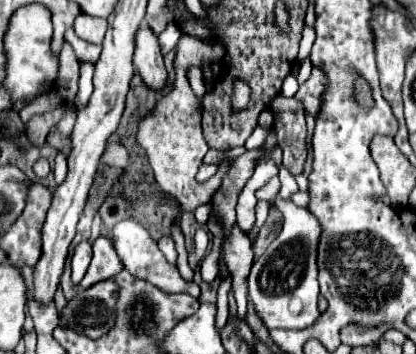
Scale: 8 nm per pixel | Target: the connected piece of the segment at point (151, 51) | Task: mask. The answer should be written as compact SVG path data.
M140 29L136 35L136 51L134 51L134 65L142 75L142 81L154 89L156 93L166 89L168 71L164 67L164 59L158 47L158 39L150 29Z

